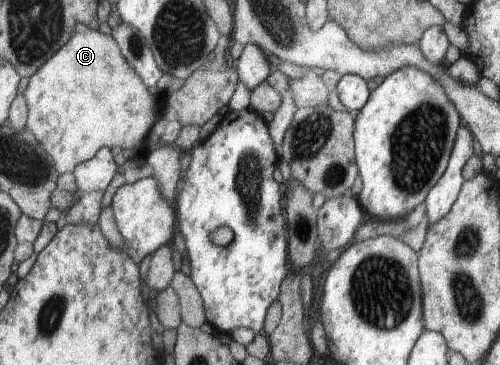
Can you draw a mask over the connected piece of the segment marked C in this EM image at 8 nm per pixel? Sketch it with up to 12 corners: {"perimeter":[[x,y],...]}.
{"perimeter":[[84,23],[30,77],[26,128],[61,175],[140,155],[163,109]]}

